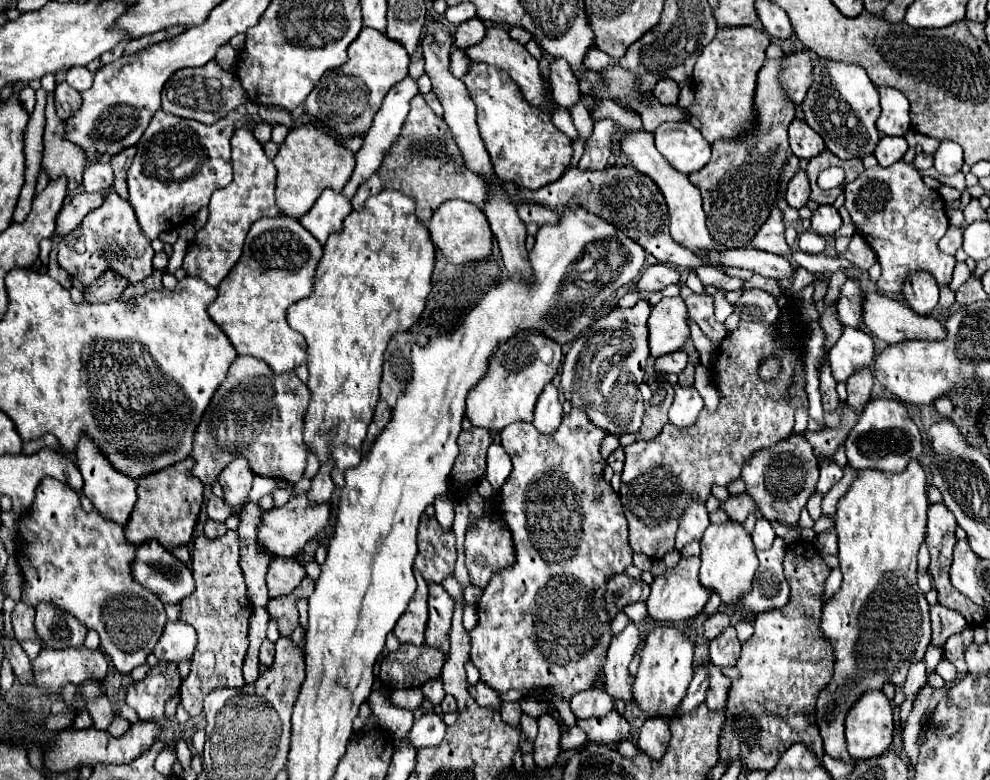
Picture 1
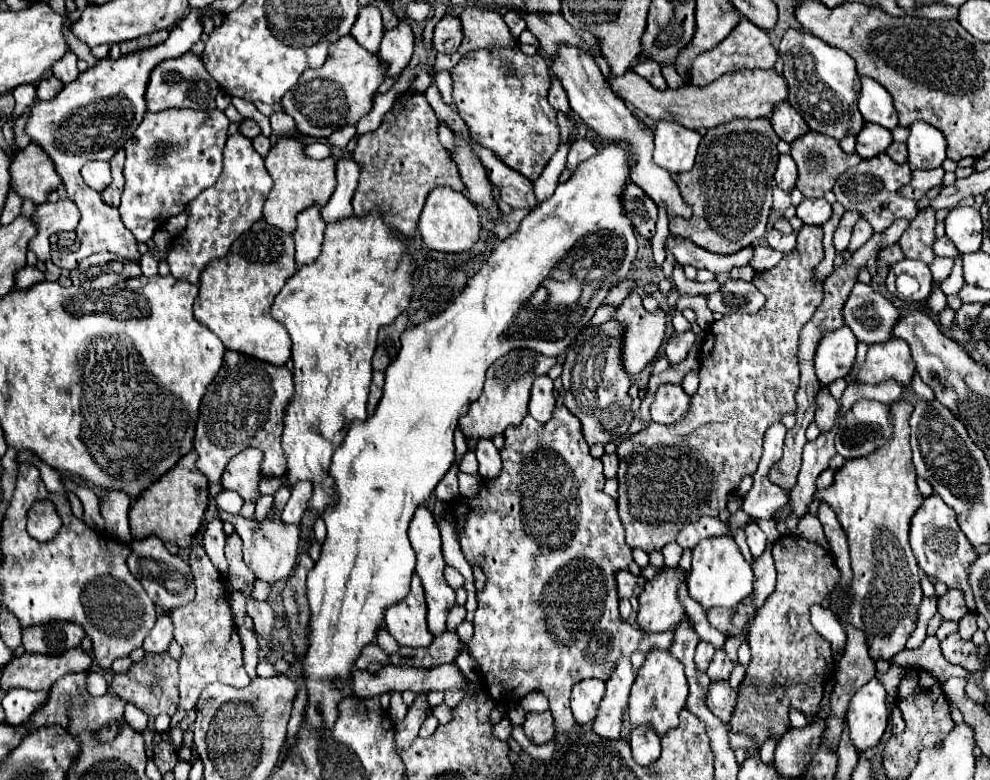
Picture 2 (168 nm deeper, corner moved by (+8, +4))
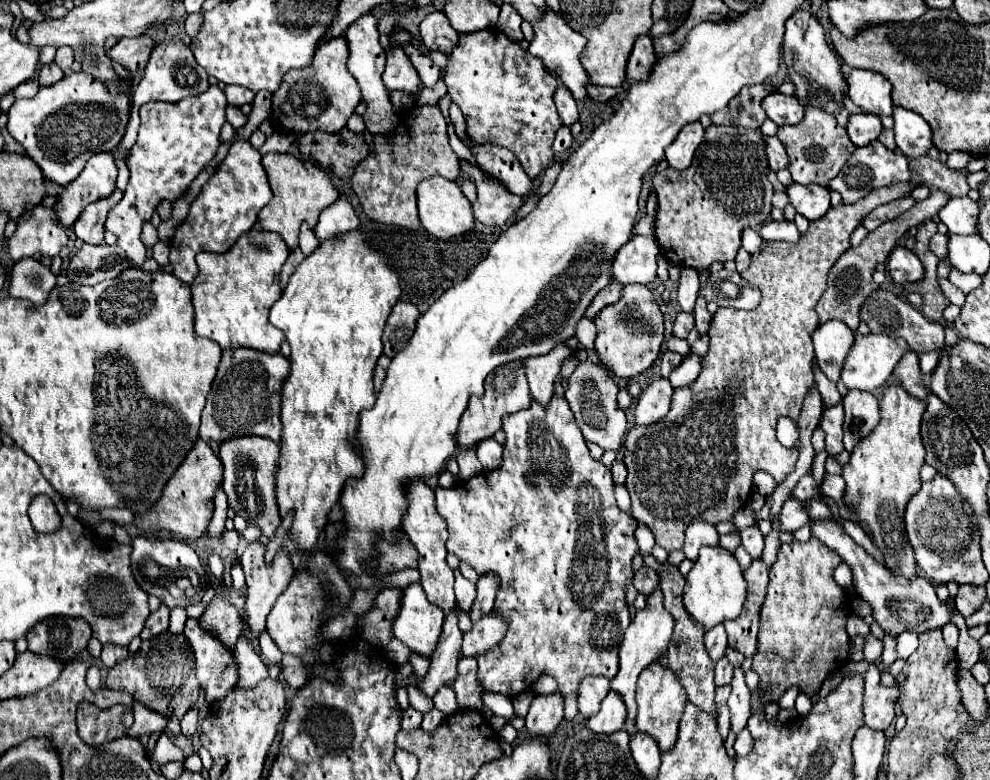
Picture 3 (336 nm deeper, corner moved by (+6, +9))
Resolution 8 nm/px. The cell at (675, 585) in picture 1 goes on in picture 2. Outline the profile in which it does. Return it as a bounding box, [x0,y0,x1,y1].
[637,568,685,632]

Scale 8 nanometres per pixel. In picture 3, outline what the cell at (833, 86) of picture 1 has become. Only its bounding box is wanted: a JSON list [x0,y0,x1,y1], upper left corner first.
[781,11,847,115]

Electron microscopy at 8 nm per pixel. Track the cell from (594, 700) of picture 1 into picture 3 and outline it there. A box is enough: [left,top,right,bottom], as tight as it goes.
[579,677,609,719]

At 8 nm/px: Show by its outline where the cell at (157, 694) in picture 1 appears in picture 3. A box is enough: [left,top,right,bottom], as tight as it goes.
[105,633,199,719]

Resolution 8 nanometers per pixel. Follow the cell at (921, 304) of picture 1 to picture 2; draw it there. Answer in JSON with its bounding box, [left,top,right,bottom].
[887,260,933,302]

